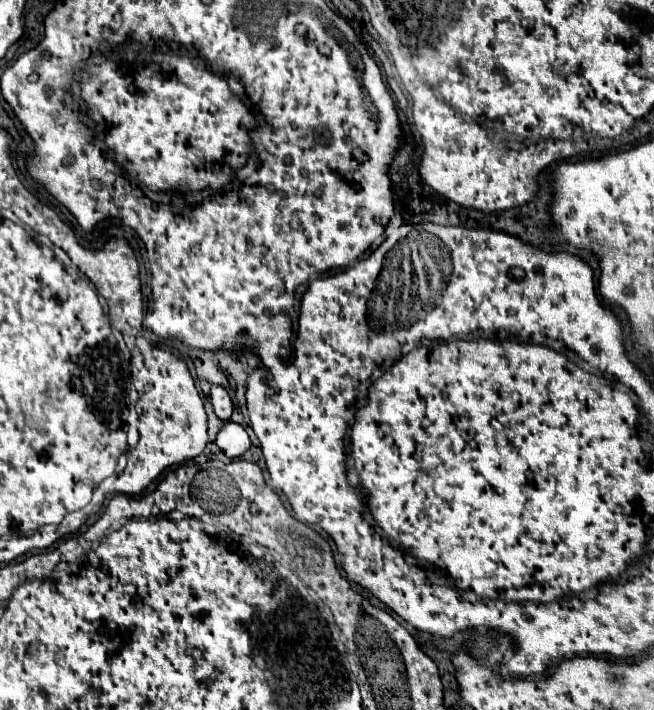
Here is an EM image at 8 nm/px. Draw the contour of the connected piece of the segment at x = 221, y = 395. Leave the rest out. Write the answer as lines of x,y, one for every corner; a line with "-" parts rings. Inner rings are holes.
212,387
210,391
210,403
214,407
214,413
222,419
222,421
228,421
230,415
232,415
232,401
228,397
228,393
224,391
224,387

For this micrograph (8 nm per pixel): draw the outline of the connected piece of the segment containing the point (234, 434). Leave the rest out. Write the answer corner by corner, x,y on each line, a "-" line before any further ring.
228,421
216,437
216,445
228,459
238,459
250,449
250,437
242,425

